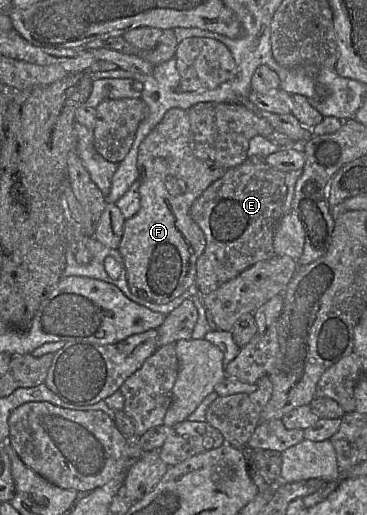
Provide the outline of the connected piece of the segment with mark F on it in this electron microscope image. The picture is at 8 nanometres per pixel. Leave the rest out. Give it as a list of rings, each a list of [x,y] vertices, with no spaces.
[[[181,108],[169,109],[165,113],[162,120],[150,131],[150,133],[141,142],[138,149],[137,168],[139,171],[140,181],[139,188],[140,208],[134,216],[127,220],[125,219],[123,235],[118,250],[124,260],[127,284],[131,292],[144,300],[154,302],[156,304],[164,304],[177,298],[178,296],[183,294],[188,288],[195,285],[196,262],[198,257],[202,254],[202,252],[205,249],[206,239],[203,231],[192,220],[190,215],[190,208],[194,201],[204,192],[204,190],[214,181],[221,178],[228,169],[224,168],[221,165],[217,165],[214,162],[201,160],[193,154],[190,148],[190,121],[188,117],[188,112],[187,110]]]

